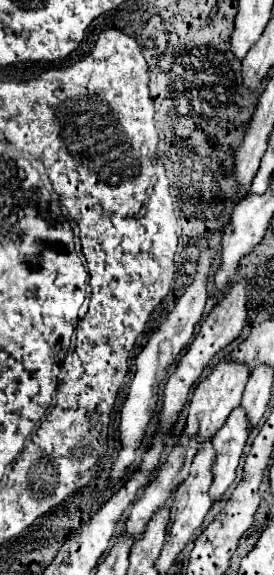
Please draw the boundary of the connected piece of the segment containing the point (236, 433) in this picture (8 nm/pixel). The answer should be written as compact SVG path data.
M236 408L230 412L228 420L216 432L212 444L216 450L216 462L214 462L214 482L210 486L210 498L218 502L224 494L224 490L234 482L236 468L242 456L242 450L250 436L250 420L248 414L244 414L244 408Z

